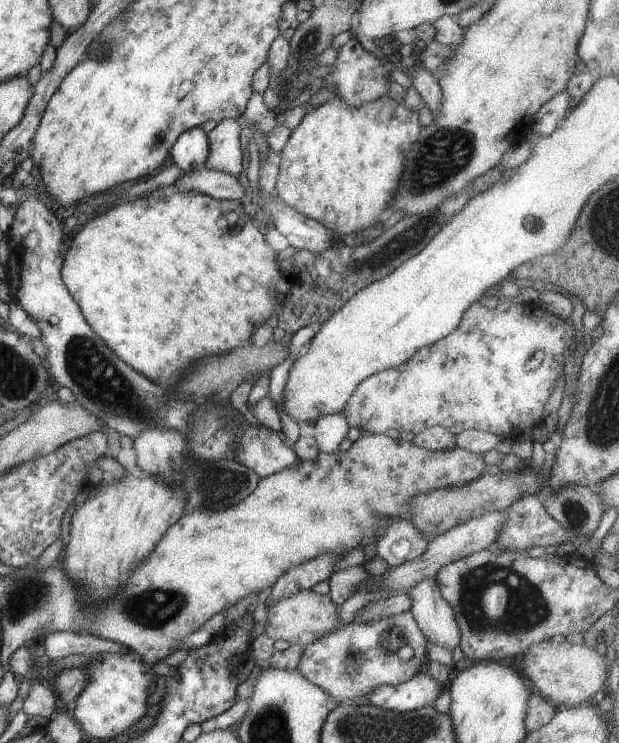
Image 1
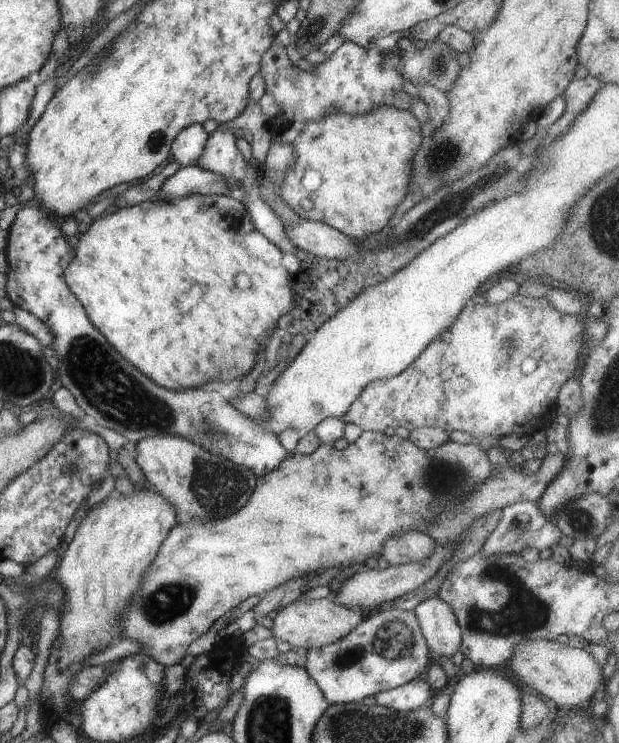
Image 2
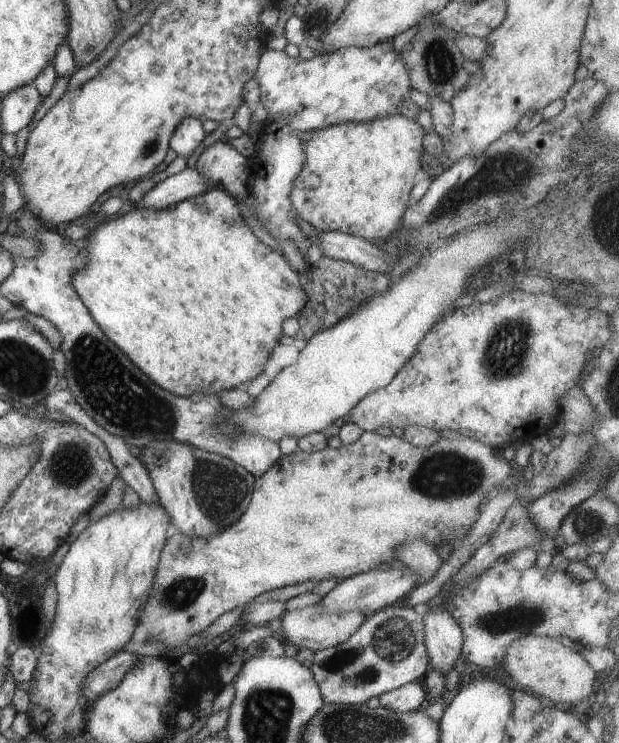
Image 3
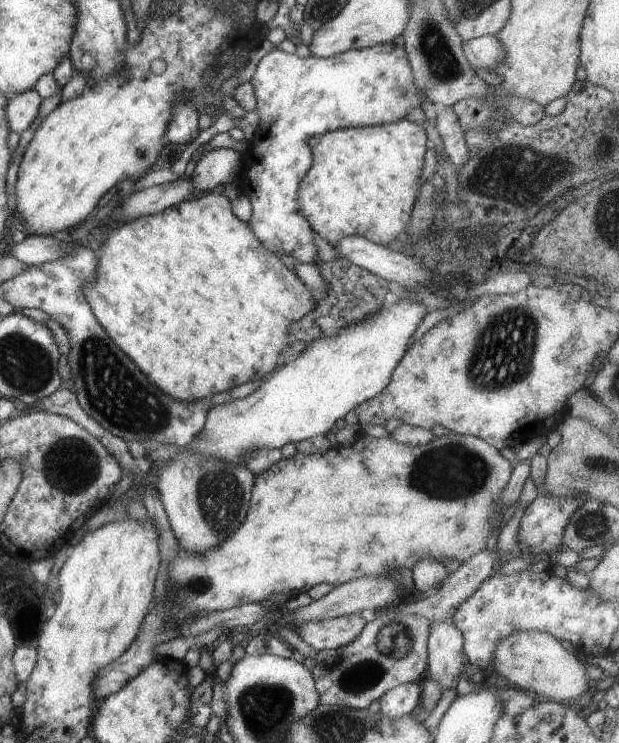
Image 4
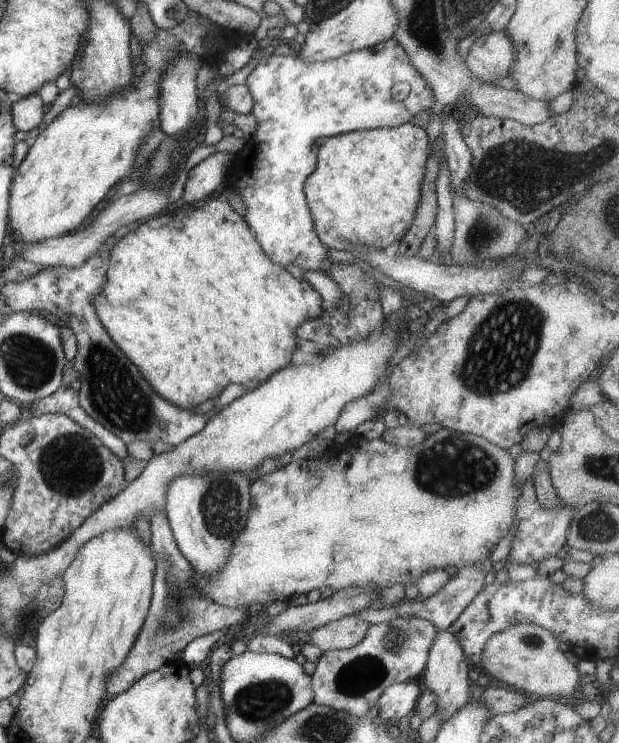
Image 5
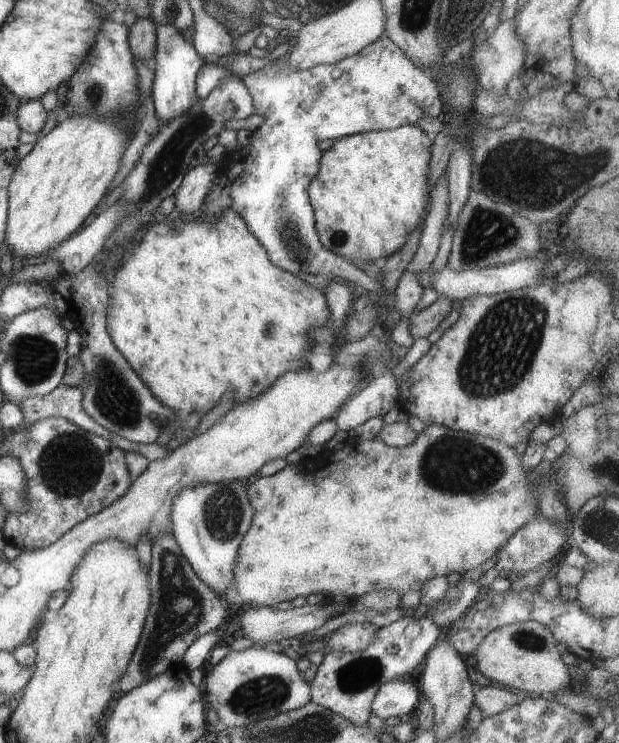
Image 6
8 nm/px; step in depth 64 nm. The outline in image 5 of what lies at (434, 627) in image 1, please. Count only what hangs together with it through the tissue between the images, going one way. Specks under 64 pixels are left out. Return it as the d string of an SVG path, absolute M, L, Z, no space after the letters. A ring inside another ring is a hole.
M448 629L439 630L424 668L424 688L436 694L436 712L440 714L440 726L444 726L448 718L452 718L464 704L472 700L467 661L465 654L460 650L458 638L454 638L454 634L448 632Z

